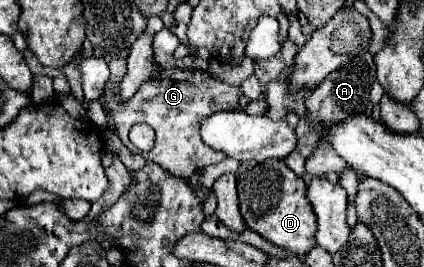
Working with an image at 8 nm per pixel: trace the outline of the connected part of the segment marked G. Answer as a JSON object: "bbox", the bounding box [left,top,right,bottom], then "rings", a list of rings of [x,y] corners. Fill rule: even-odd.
{"bbox":[105,69,241,177],"rings":[[[165,69],[163,75],[149,77],[147,81],[141,83],[137,93],[123,101],[119,97],[119,87],[113,87],[111,81],[105,83],[105,105],[109,111],[109,117],[113,119],[113,125],[117,129],[117,135],[125,143],[127,149],[137,153],[137,147],[129,141],[129,129],[133,123],[147,123],[153,127],[157,139],[155,145],[149,153],[141,153],[147,161],[159,163],[165,171],[171,171],[171,175],[177,177],[191,177],[197,169],[213,165],[223,161],[227,155],[221,151],[215,151],[199,139],[199,119],[205,119],[211,113],[217,111],[231,111],[237,107],[241,89],[227,85],[219,79],[213,77],[213,87],[211,87],[211,75],[205,71],[195,71],[195,69]]]}

